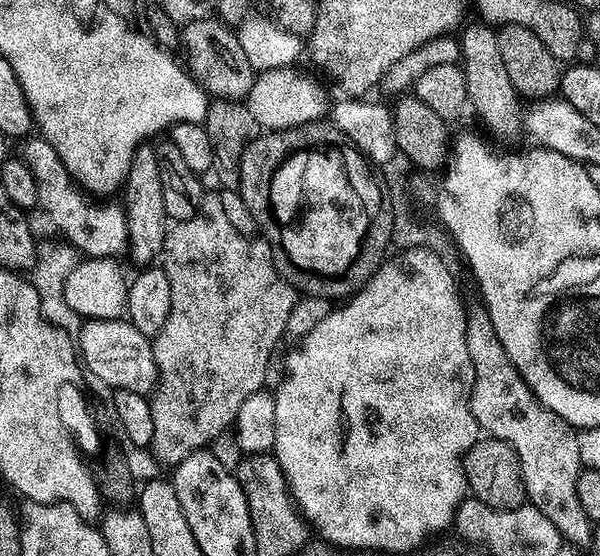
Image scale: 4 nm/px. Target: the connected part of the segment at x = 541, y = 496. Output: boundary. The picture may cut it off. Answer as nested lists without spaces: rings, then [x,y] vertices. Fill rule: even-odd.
[[[481,312],[467,319],[466,347],[474,366],[469,408],[478,422],[479,431],[489,437],[504,440],[516,452],[522,465],[522,479],[526,485],[529,505],[542,502],[550,510],[550,502],[558,506],[554,518],[566,518],[562,510],[570,510],[578,499],[578,477],[583,469],[578,443],[579,431],[556,412],[545,410],[532,396],[526,381],[512,364],[508,352],[500,344],[492,328],[492,320]]]

